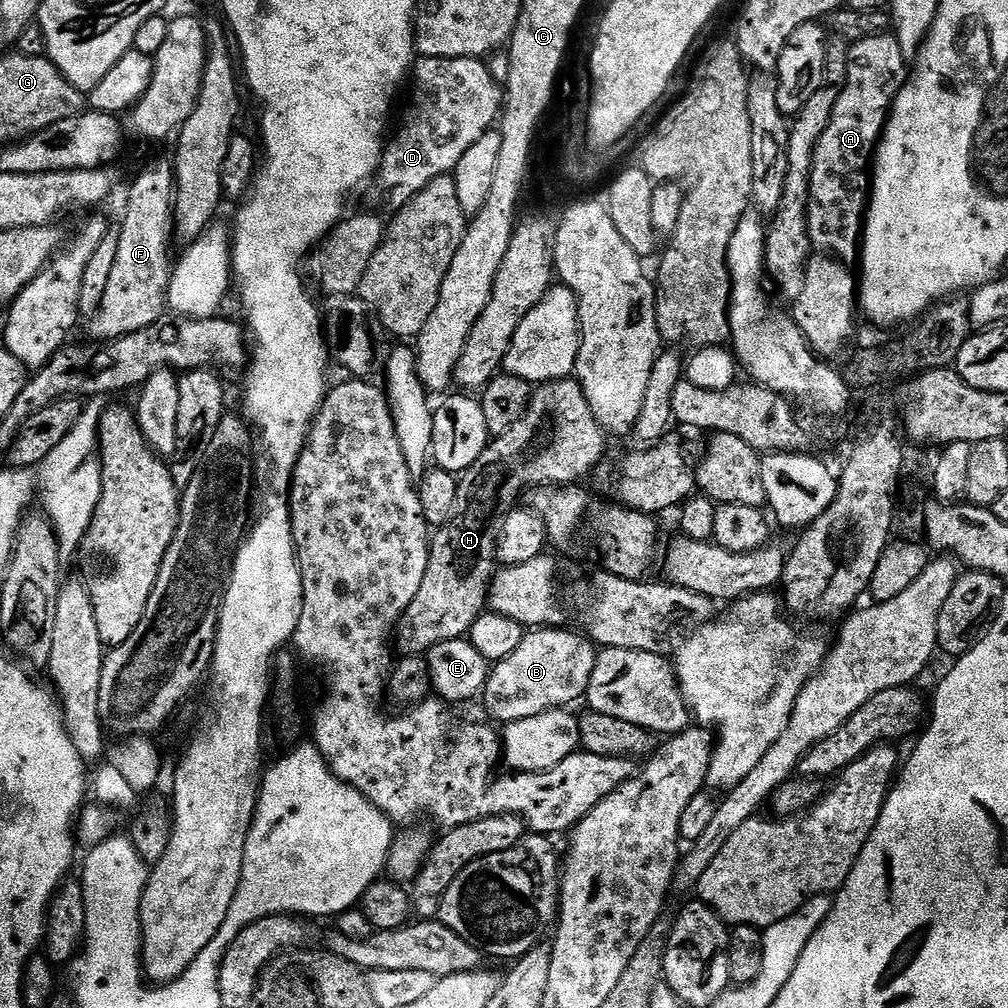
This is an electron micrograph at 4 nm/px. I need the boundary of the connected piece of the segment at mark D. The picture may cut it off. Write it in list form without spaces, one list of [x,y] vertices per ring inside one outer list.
[[[420,56],[410,73],[412,105],[404,112],[400,133],[387,141],[380,169],[374,177],[376,200],[384,208],[399,210],[407,206],[422,190],[426,190],[439,176],[455,173],[462,154],[482,138],[502,115],[502,85],[494,82],[487,63],[480,58],[430,58]]]

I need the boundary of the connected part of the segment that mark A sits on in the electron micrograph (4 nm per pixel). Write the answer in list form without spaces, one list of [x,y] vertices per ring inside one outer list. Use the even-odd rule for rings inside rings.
[[[877,34],[855,41],[848,50],[848,73],[838,94],[838,102],[830,114],[830,126],[822,130],[822,138],[818,138],[818,146],[813,150],[812,173],[809,176],[809,242],[817,253],[827,254],[849,266],[855,265],[860,255],[866,209],[870,203],[870,169],[884,135],[884,127],[888,125],[893,101],[891,95],[881,100],[868,100],[868,87],[871,84],[903,85],[906,79],[904,67],[906,61],[895,35]]]

